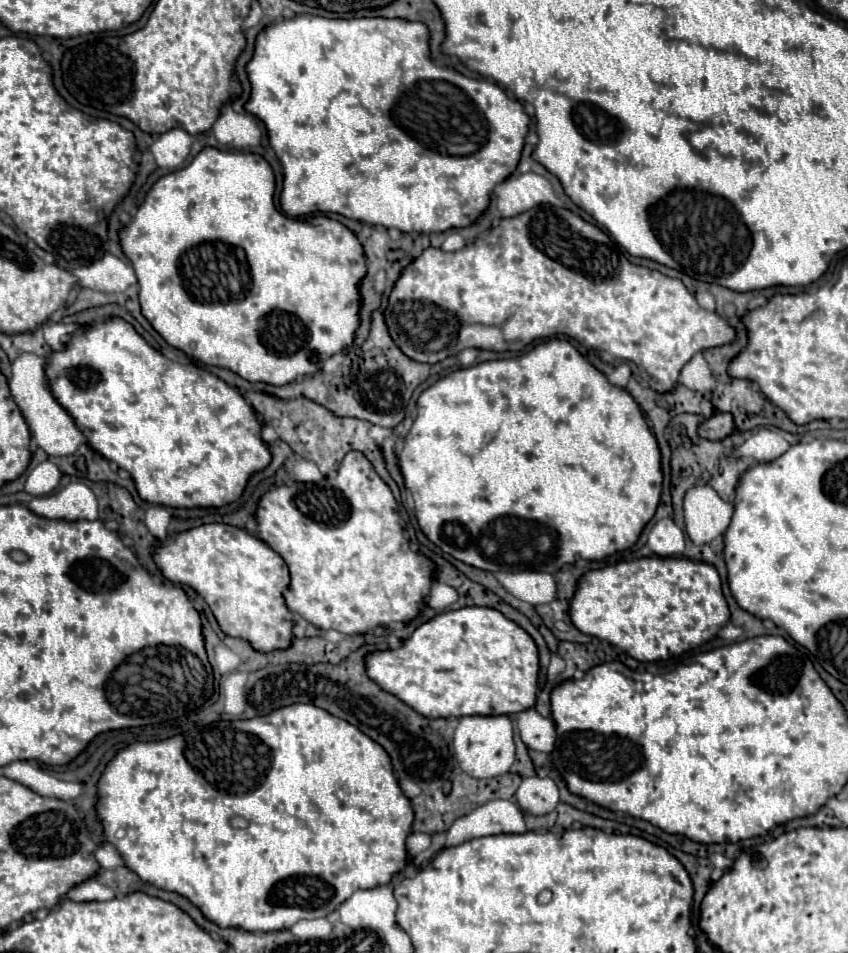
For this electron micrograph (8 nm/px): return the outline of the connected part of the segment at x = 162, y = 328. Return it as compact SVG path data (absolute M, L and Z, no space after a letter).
M208 146L202 152L198 152L188 166L158 178L154 186L148 190L134 218L124 228L120 228L118 236L120 236L120 248L130 260L138 278L138 288L140 288L138 296L140 296L142 314L170 346L186 354L192 354L196 360L204 364L228 368L248 382L266 382L266 384L282 386L294 382L298 376L306 376L320 370L326 358L330 358L334 352L342 352L346 346L352 344L354 332L358 328L358 310L360 310L360 298L356 286L360 278L366 274L366 258L354 232L350 232L340 222L326 216L290 218L278 212L274 208L274 190L276 190L274 172L260 154L228 152Z

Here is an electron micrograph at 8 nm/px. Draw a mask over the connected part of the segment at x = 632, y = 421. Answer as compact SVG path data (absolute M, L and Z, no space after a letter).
M552 338L534 346L526 356L516 356L508 360L480 362L470 368L460 368L448 376L436 380L418 398L418 416L412 428L404 436L404 446L398 456L398 466L404 476L406 488L412 492L416 502L416 520L426 534L426 538L438 546L442 552L454 556L456 560L476 566L488 572L500 570L538 570L538 572L558 572L562 564L572 564L576 560L600 560L616 550L622 552L630 548L648 520L654 516L660 492L662 492L662 470L660 470L660 450L654 434L650 432L646 418L634 398L608 382L608 378L596 370L568 340Z

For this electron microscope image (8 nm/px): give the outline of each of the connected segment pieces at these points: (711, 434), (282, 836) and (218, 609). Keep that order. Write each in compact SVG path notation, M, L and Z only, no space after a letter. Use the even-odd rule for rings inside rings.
M712 414L710 418L706 418L700 426L698 426L698 434L706 440L722 440L726 438L730 432L734 432L734 420L732 414Z
M290 704L250 720L222 720L216 724L188 730L184 734L176 734L166 740L128 744L122 750L118 750L114 758L106 764L100 780L96 782L96 790L96 816L102 822L106 840L120 852L124 866L152 886L188 898L194 906L200 908L206 920L218 924L220 928L270 932L286 930L304 918L324 918L330 912L334 912L344 900L348 900L356 890L374 888L374 884L388 884L394 874L406 868L404 842L412 832L410 826L414 820L414 812L410 800L404 796L404 792L398 786L398 780L394 778L386 750L378 742L362 734L350 722L336 718L330 712L316 708L312 704ZM234 816L244 818L246 826L232 826L230 818ZM120 830L124 830L124 836L118 836Z
M202 524L198 528L178 532L174 538L160 540L154 548L152 558L156 568L162 572L166 580L186 584L206 600L222 632L226 632L228 636L250 640L250 644L254 644L258 652L270 652L270 648L286 648L286 640L294 636L292 634L294 620L282 598L282 594L290 584L286 566L268 544L252 536L248 530L230 524Z

